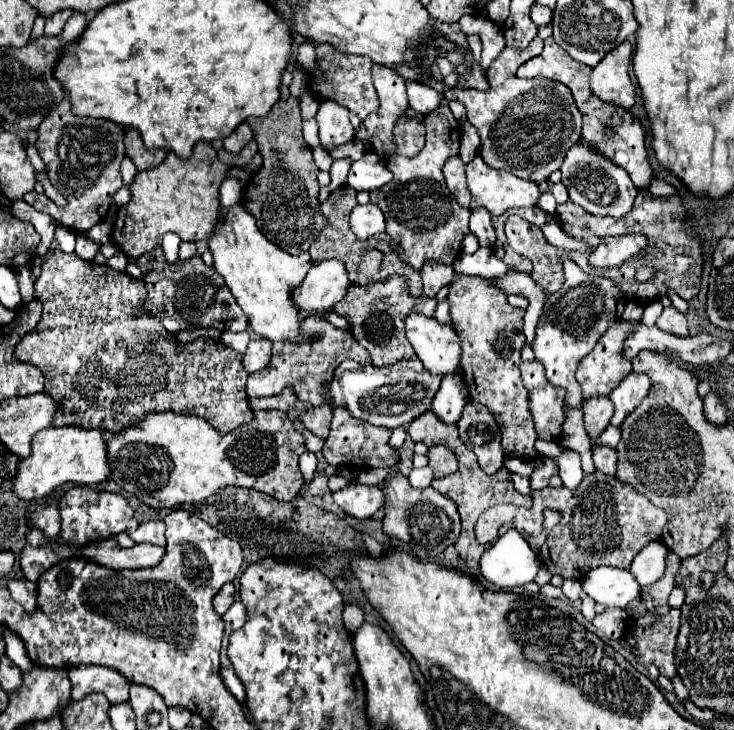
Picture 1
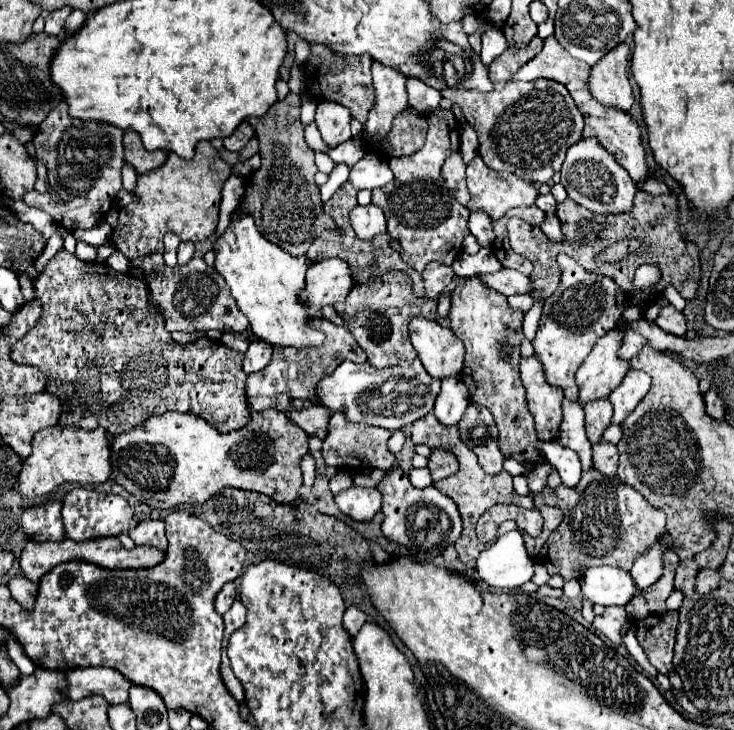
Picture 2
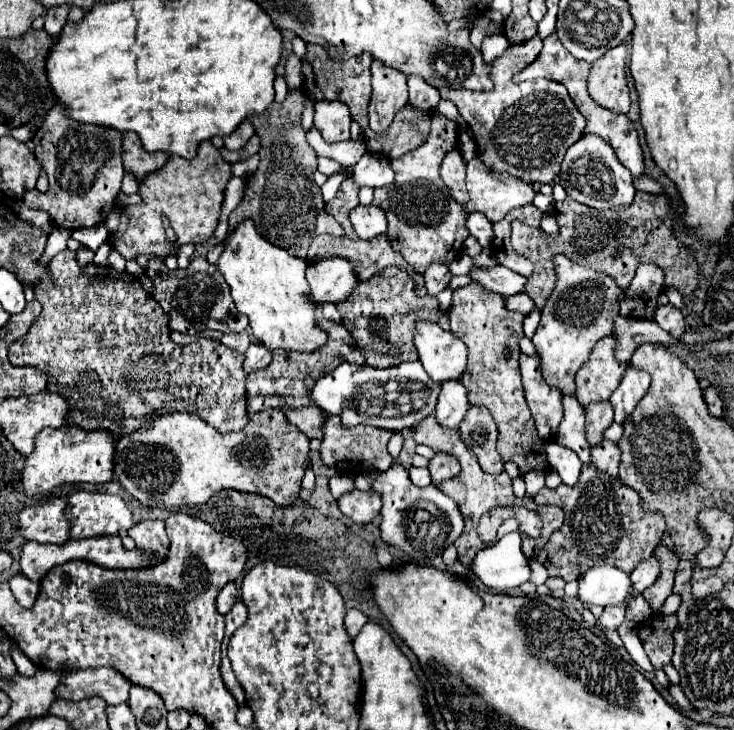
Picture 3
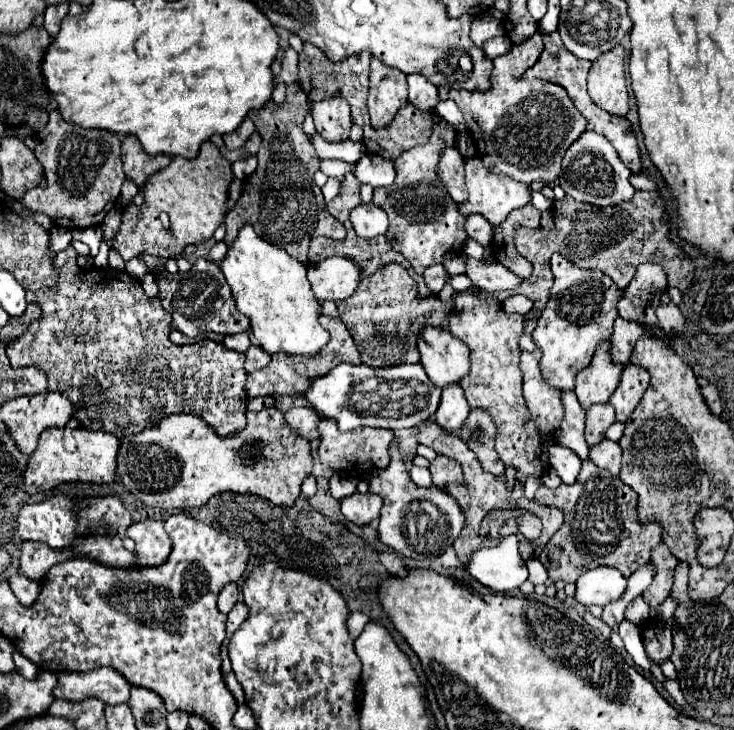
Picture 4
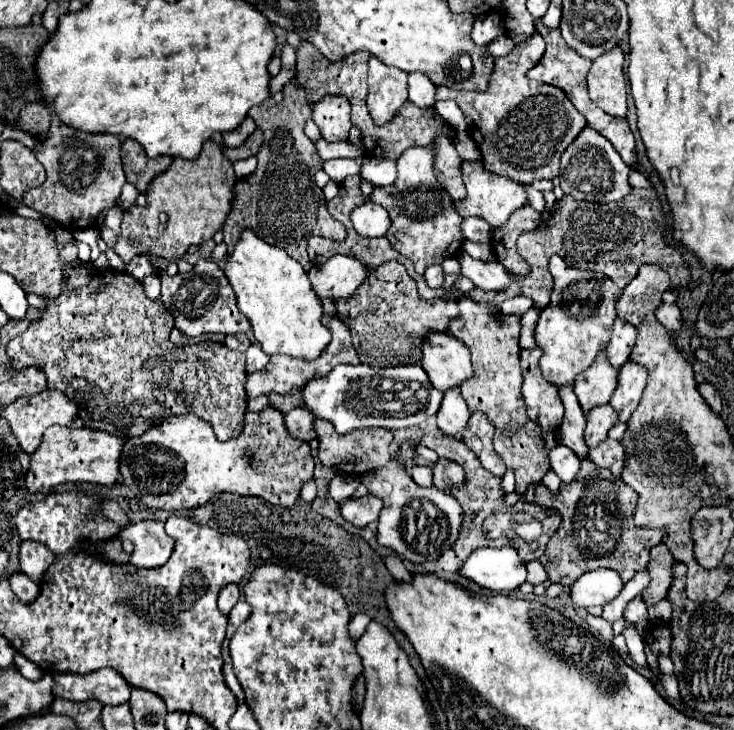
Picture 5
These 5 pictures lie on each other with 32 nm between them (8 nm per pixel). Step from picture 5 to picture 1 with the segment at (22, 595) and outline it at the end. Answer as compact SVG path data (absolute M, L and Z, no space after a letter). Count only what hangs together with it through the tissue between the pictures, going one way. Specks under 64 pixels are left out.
M12 578L8 580L8 590L12 598L26 610L34 612L36 610L36 584L26 580L26 578Z

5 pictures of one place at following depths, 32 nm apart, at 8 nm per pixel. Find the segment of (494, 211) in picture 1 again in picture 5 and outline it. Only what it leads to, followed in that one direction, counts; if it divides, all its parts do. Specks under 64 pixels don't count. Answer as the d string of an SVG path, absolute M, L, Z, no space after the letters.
M460 164L460 172L462 172L462 180L464 180L464 186L466 186L466 198L464 200L458 200L454 202L454 208L456 212L462 216L462 218L468 218L468 216L480 216L484 218L490 226L498 228L502 226L508 216L522 208L526 202L528 202L528 196L526 192L510 178L504 178L504 176L498 176L498 174L492 174L484 168L476 168L476 164Z

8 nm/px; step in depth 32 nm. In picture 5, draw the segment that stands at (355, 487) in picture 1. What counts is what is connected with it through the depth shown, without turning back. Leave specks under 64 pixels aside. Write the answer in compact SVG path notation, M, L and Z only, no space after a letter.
M368 494L356 500L346 500L342 506L342 516L346 522L350 522L356 528L364 528L370 526L372 522L378 520L382 510L382 500Z

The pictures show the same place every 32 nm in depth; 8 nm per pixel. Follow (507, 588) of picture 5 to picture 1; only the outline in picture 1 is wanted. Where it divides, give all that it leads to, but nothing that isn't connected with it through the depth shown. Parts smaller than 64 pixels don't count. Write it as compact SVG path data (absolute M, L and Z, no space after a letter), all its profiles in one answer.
M508 530L480 556L480 574L498 588L524 586L536 578L538 568L538 556L516 530Z

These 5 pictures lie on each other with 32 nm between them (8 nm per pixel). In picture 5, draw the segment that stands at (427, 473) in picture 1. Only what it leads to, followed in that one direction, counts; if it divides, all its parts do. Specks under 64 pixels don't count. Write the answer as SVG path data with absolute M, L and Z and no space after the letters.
M416 466L410 470L410 474L418 486L432 486L432 470L428 466Z

